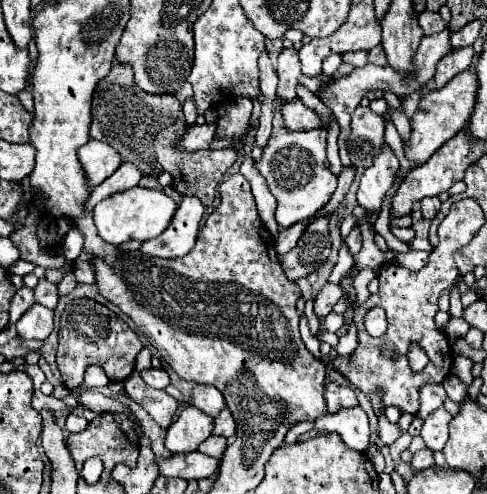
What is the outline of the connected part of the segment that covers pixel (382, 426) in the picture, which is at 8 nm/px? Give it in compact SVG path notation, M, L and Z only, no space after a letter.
M381 412L378 416L378 428L379 428L379 438L385 446L391 446L399 436L401 436L401 430L397 424L391 424L385 414Z

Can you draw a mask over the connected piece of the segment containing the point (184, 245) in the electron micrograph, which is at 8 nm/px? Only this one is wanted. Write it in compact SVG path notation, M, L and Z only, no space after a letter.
M185 196L169 224L169 228L145 242L141 246L141 252L147 256L159 256L159 258L175 258L175 256L185 256L197 238L199 232L199 222L203 218L203 204L195 196Z

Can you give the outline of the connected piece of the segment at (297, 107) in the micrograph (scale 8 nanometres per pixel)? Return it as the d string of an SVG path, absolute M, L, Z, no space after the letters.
M299 98L287 102L281 110L283 114L283 124L291 132L305 132L305 130L315 130L321 126L321 120L317 112L307 108Z

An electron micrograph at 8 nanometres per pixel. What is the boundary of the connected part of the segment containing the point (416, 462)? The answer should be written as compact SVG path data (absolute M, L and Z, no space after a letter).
M423 448L423 450L419 450L419 452L413 456L411 468L413 468L413 472L419 472L419 470L425 470L425 468L429 468L429 466L435 466L433 452L431 452L429 448Z

